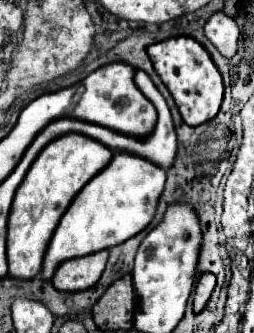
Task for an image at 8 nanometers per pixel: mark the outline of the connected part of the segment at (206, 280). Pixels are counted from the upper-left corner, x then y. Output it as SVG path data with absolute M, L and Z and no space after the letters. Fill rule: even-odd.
M211 272L201 274L201 278L199 278L197 286L195 286L195 300L193 300L193 310L195 310L195 314L199 314L199 312L203 310L203 306L207 304L207 300L209 300L213 288L215 288L215 276L213 276Z

